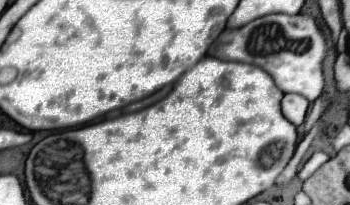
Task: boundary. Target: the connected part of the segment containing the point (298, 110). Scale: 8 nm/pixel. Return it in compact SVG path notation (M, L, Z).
M287 93L281 101L283 113L289 121L293 121L293 125L303 125L305 121L305 113L309 109L309 101L297 93Z

